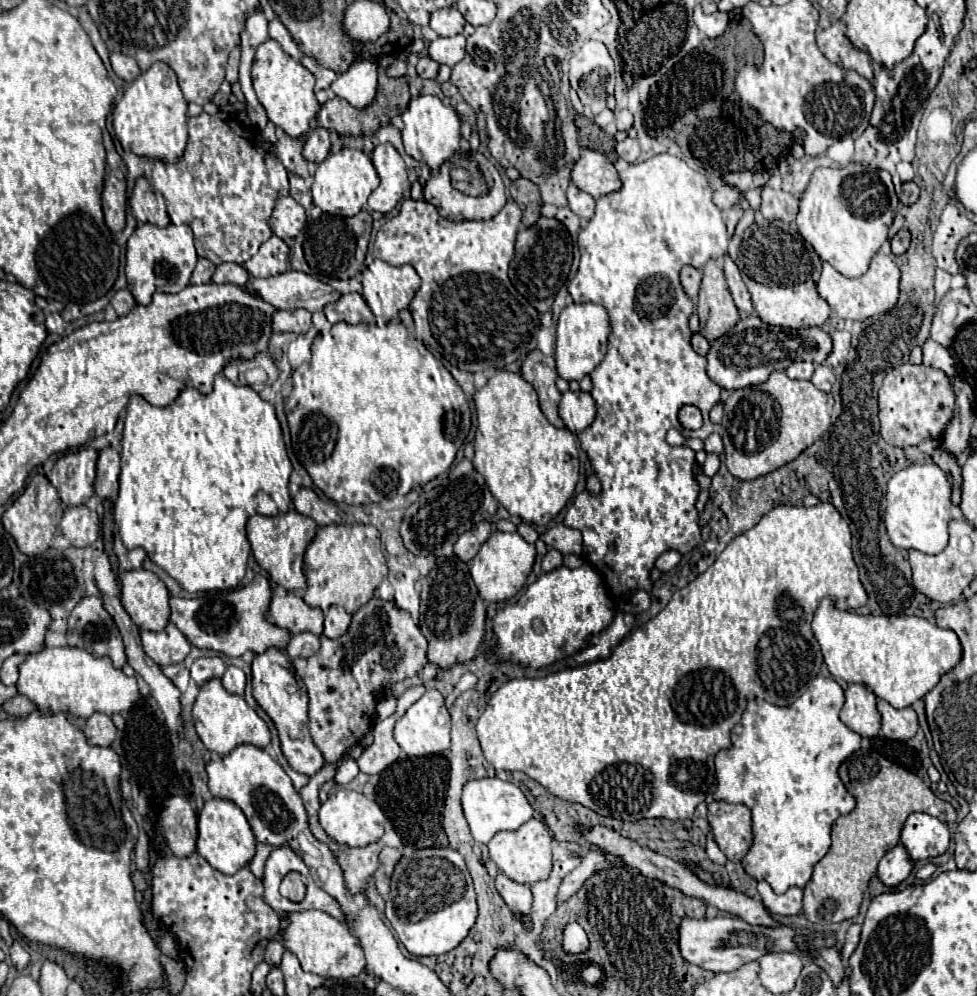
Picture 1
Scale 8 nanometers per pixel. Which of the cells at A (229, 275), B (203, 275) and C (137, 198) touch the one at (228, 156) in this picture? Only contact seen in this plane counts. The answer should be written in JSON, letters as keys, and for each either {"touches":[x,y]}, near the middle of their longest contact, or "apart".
{"A":{"touches":[230,262]},"B":{"touches":[208,259]},"C":{"touches":[163,197]}}

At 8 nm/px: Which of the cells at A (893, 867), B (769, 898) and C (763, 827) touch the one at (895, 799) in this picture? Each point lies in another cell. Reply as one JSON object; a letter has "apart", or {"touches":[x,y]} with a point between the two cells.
{"A":{"touches":[883,856]},"B":{"touches":[802,901]},"C":{"touches":[838,817]}}

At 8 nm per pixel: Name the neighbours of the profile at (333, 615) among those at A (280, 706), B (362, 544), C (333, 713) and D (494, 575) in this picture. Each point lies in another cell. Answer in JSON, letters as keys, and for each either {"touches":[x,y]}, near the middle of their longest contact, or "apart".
{"A":"apart","B":{"touches":[340,606]},"C":{"touches":[340,635]},"D":"apart"}

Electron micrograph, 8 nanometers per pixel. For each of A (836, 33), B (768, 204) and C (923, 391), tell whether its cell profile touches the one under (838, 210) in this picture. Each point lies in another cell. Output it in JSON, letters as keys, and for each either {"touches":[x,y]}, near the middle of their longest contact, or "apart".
{"A":"apart","B":{"touches":[797,212]},"C":"apart"}

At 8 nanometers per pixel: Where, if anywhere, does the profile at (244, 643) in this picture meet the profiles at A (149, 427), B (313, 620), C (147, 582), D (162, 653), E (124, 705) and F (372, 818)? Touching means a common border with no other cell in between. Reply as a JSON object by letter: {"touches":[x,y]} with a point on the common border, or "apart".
{"A":{"touches":[217,590]},"B":{"touches":[270,621]},"C":{"touches":[169,608]},"D":{"touches":[181,633]},"E":"apart","F":"apart"}

